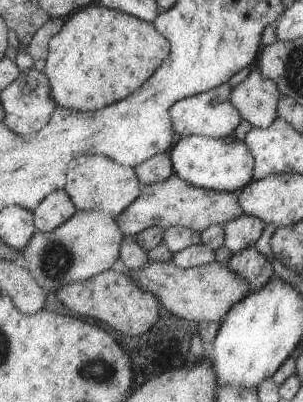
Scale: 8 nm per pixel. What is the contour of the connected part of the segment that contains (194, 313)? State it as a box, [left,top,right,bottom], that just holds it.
[117,260,252,323]

